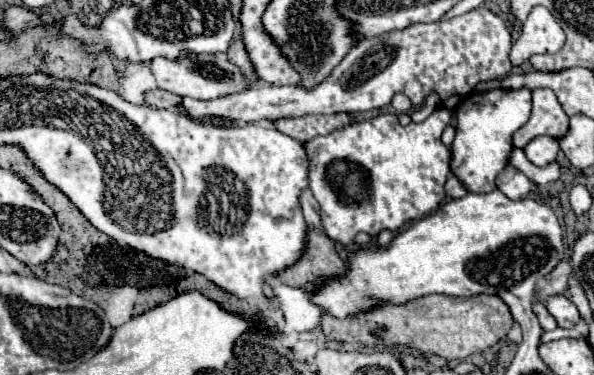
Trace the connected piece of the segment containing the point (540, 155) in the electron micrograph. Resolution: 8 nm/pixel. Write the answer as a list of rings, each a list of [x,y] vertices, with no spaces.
[[[540,136],[534,138],[532,142],[528,142],[528,146],[524,148],[524,154],[528,156],[528,160],[534,166],[548,166],[550,162],[556,160],[558,154],[558,140],[556,138],[548,138],[548,136]]]

